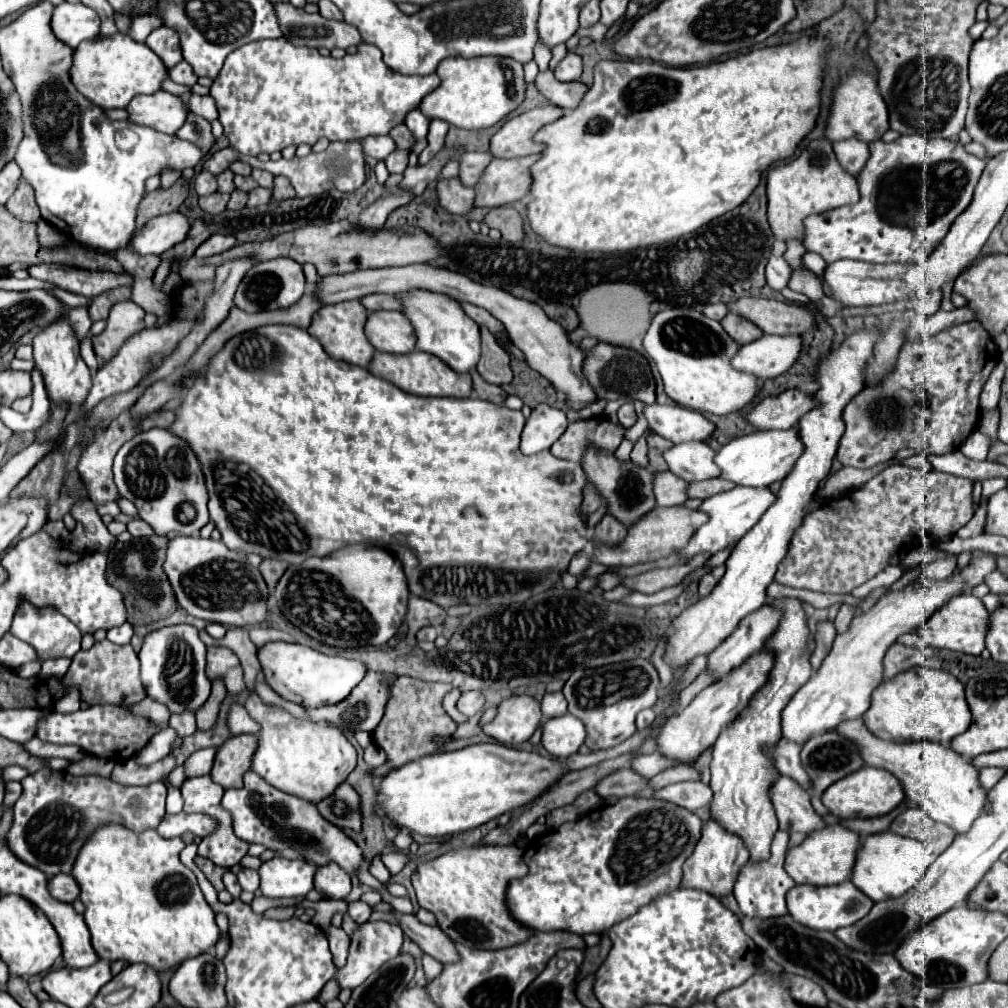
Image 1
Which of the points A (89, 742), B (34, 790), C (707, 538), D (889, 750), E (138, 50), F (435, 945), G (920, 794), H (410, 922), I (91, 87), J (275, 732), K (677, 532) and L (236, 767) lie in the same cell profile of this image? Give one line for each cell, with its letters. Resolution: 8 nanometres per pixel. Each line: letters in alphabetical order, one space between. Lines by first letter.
A
B
C
D G
E I
F H
J
K
L

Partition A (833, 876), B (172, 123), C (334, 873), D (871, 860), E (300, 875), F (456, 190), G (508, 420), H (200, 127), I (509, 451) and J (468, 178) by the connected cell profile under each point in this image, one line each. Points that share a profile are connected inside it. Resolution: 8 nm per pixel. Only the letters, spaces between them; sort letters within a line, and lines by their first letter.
A
B
C
D
E
F
G I
H
J

